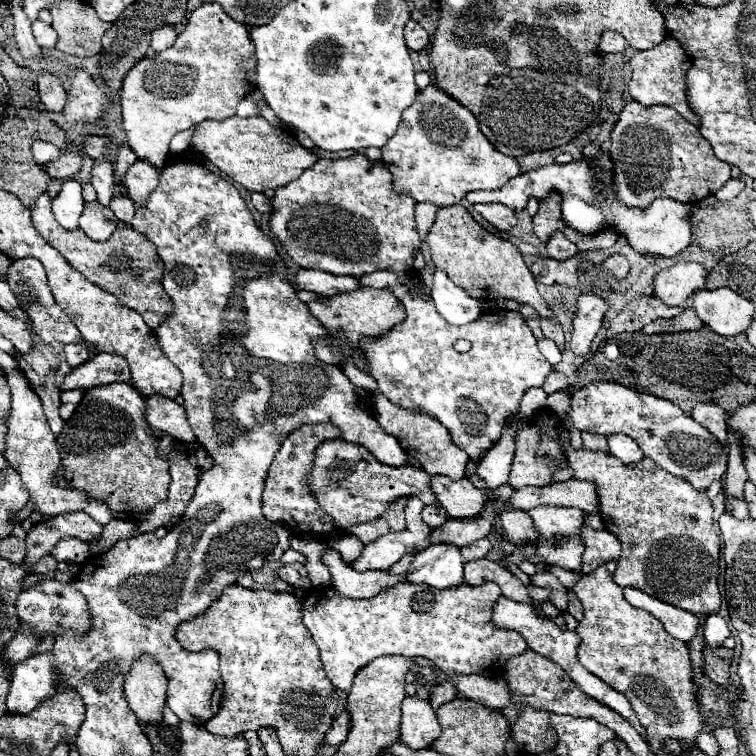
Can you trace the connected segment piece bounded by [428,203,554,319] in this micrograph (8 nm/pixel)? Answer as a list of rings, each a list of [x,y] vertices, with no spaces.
[[[460,203],[438,209],[436,223],[432,225],[428,233],[428,245],[432,249],[432,261],[436,267],[444,269],[448,277],[462,287],[468,295],[476,299],[516,299],[522,303],[528,303],[538,311],[540,317],[552,319],[554,311],[550,305],[540,297],[536,289],[536,281],[522,261],[522,253],[518,247],[502,237],[492,235],[486,231],[480,223],[474,221],[474,217],[468,213],[468,209]]]

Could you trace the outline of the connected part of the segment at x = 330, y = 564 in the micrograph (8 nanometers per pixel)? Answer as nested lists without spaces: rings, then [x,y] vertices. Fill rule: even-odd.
[[[328,547],[324,551],[324,555],[322,555],[322,563],[332,573],[332,587],[336,587],[344,597],[368,599],[368,597],[374,597],[380,591],[386,591],[386,589],[394,587],[396,583],[404,581],[404,575],[406,575],[412,559],[418,553],[420,553],[418,549],[406,553],[398,563],[394,563],[386,571],[364,571],[364,573],[358,573],[348,563],[344,563],[344,559],[340,557],[340,553],[336,549]]]

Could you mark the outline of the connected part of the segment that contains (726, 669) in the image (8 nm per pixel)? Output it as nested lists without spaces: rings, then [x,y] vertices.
[[[704,645],[704,675],[718,685],[728,685],[732,657],[734,657],[732,649]]]

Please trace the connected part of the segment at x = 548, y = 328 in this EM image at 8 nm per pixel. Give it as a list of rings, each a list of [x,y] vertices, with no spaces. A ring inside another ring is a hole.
[[[540,321],[542,323],[542,333],[544,337],[549,338],[557,344],[561,352],[564,352],[564,331],[562,325],[558,321]]]

